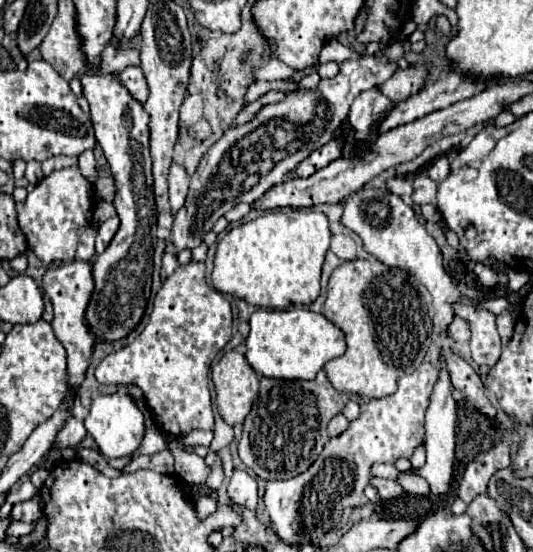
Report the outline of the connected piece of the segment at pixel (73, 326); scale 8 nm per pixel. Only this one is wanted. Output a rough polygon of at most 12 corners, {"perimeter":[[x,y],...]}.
{"perimeter":[[73,260],[43,274],[53,332],[77,392],[93,352],[81,320],[93,292],[91,264]]}

